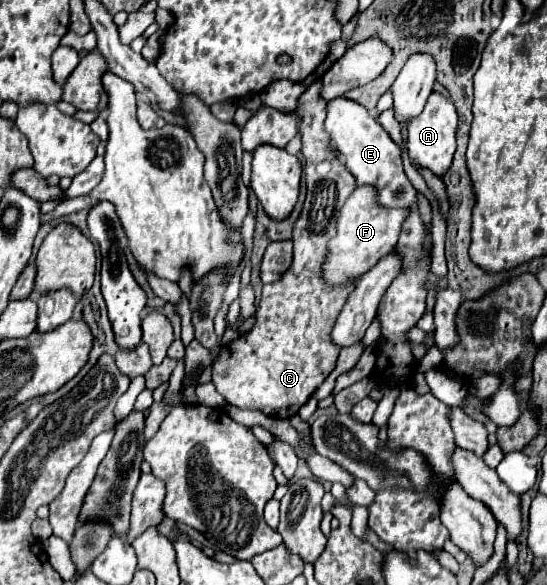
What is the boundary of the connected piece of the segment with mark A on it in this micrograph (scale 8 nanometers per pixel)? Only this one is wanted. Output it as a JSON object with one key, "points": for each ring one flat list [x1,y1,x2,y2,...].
{"points":[[434,91,428,97,428,103,424,111,414,117,408,125,408,155,412,163,418,163,426,169,430,169,436,175,444,175,444,171,452,163,452,155,456,151,456,127,458,127,458,113,454,103,444,97,442,93]]}

